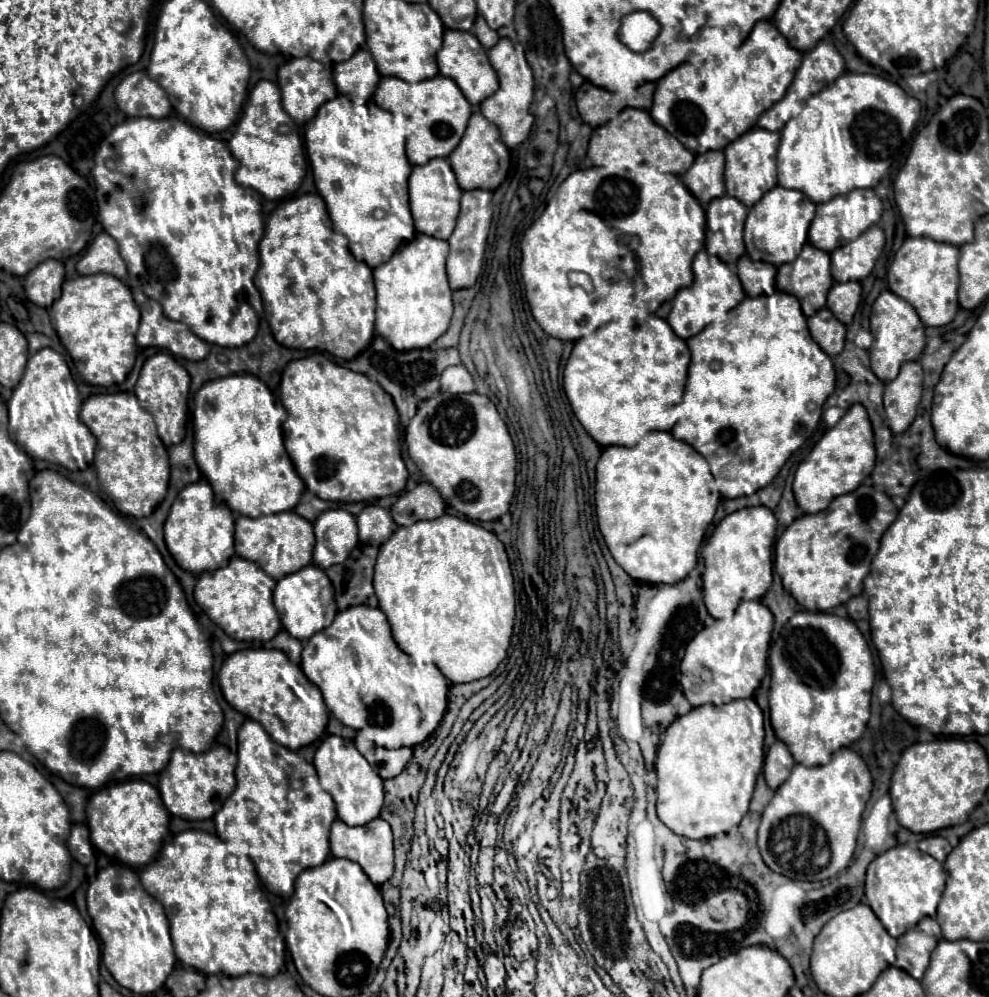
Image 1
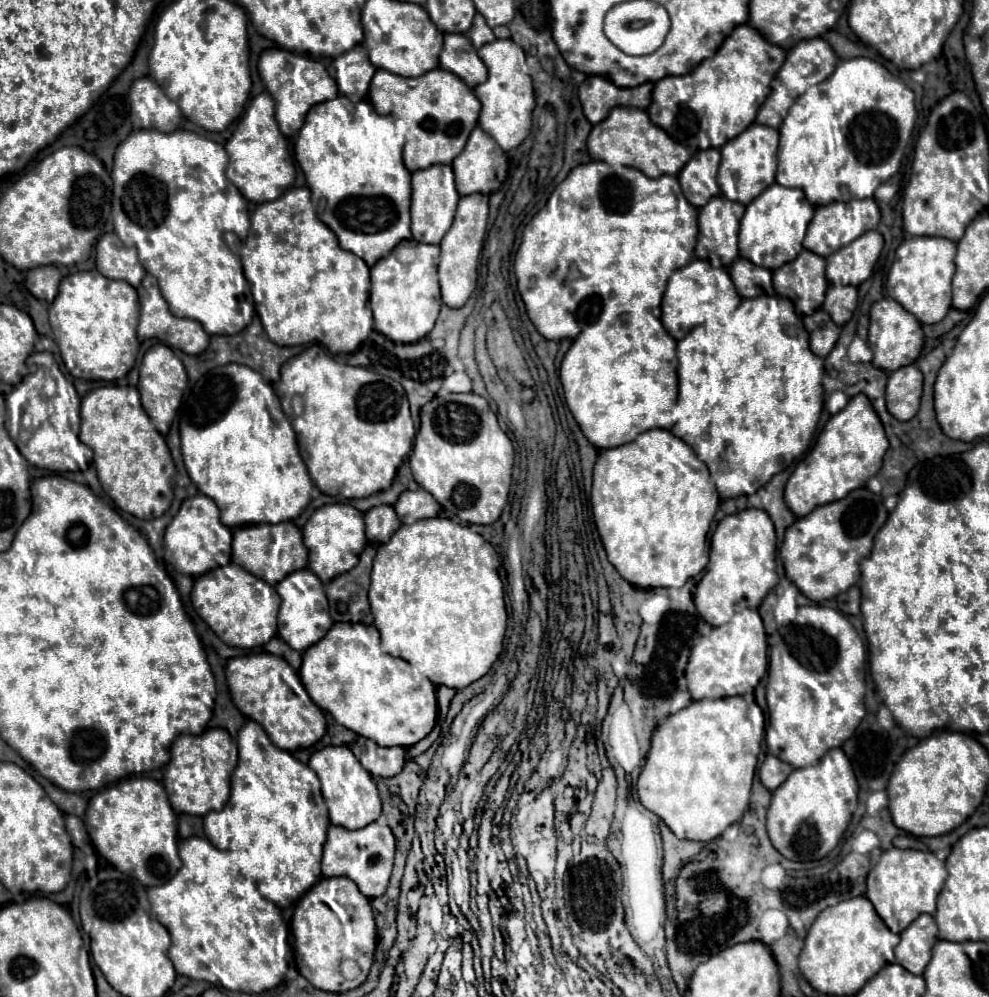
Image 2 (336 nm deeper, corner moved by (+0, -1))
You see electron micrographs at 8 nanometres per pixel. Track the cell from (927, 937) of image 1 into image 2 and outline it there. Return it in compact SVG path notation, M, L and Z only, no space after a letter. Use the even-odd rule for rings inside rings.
M927 913L919 915L903 933L901 943L895 947L895 959L913 975L921 975L931 959L931 949L938 940L935 919Z

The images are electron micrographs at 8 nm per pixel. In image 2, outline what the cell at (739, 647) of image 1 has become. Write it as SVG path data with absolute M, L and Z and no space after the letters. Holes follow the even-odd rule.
M737 605L731 619L719 627L711 626L711 633L691 649L687 663L687 683L693 699L719 699L727 695L753 693L759 679L768 668L767 635L757 609L741 609Z

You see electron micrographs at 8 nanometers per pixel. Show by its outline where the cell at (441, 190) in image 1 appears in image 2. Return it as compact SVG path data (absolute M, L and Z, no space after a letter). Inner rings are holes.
M433 165L413 173L413 195L411 195L411 233L415 241L437 245L449 231L455 209L459 203L459 193L453 181L453 169L449 165Z

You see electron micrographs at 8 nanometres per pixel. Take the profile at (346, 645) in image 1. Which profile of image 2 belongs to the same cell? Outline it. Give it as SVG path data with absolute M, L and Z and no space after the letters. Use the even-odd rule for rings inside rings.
M335 623L329 633L303 653L299 679L309 697L333 715L333 719L361 737L373 739L383 747L411 747L431 733L437 719L437 685L433 685L417 667L387 655L379 645L379 631L363 623Z

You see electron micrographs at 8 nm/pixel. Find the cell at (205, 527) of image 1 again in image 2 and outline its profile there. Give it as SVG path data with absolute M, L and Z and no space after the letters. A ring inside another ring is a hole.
M195 495L181 503L179 513L165 531L165 559L171 559L175 571L191 577L199 577L231 561L231 529L221 523L215 501L207 495Z

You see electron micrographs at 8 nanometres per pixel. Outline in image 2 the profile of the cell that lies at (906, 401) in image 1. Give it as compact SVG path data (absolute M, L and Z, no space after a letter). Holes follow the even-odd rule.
M907 365L889 375L885 389L887 411L899 421L909 421L919 409L923 373L917 365Z

